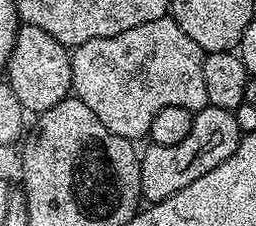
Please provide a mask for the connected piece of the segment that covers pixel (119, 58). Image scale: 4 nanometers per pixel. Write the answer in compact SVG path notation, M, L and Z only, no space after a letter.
M172 18L144 21L144 25L136 25L136 29L128 29L128 33L116 33L116 37L96 37L92 41L84 41L84 45L73 48L70 56L72 65L72 91L77 99L84 101L96 117L112 133L131 141L149 136L152 117L160 113L160 109L168 109L168 105L180 105L180 109L203 111L208 106L208 92L204 90L204 69L202 60L204 52L180 25Z

